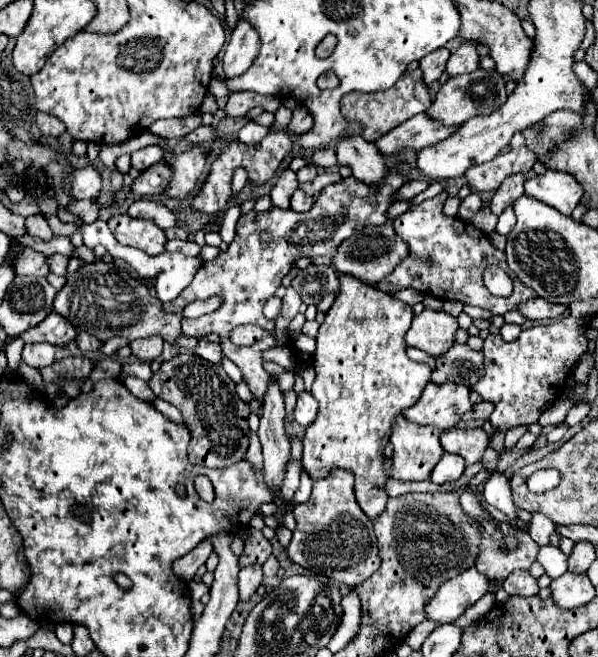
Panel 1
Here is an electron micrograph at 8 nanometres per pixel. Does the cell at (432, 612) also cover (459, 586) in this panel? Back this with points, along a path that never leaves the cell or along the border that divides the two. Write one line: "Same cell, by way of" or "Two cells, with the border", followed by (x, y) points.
Same cell, by way of (449, 603)

